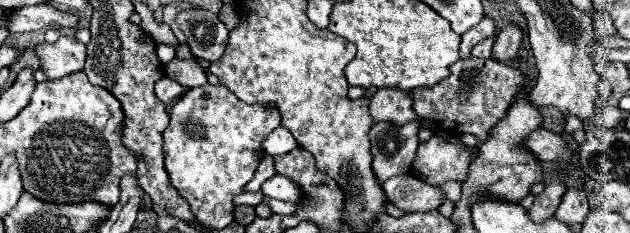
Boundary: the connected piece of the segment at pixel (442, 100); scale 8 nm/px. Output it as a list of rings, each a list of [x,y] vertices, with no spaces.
[[[468,58],[458,60],[454,66],[450,66],[450,76],[436,86],[416,88],[410,94],[414,98],[412,108],[420,118],[436,122],[436,126],[450,134],[458,136],[468,132],[474,134],[480,142],[486,142],[492,128],[506,116],[508,108],[516,102],[518,96],[522,96],[522,90],[526,86],[526,76],[516,68],[492,60]]]

